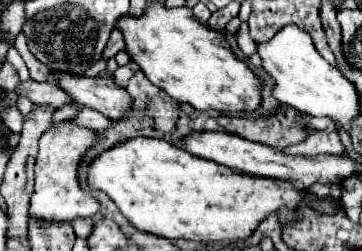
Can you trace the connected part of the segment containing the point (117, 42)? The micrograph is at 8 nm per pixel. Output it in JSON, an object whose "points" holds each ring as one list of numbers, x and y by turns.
{"points":[[114,28,114,30,112,30,112,36,110,36,108,44,106,44,106,50,104,50,104,58,106,58,106,60,108,60,108,58,114,58,122,48,124,48,122,32,120,32,118,28]]}

